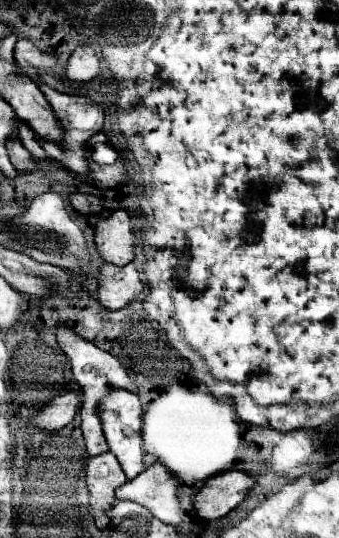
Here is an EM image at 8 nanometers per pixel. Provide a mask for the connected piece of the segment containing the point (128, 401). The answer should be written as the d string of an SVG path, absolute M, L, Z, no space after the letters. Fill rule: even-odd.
M109 392L105 400L99 400L99 418L103 420L103 432L109 444L109 450L117 456L125 476L131 480L139 472L145 470L143 464L143 440L141 440L141 424L143 424L143 410L137 394L133 392Z

